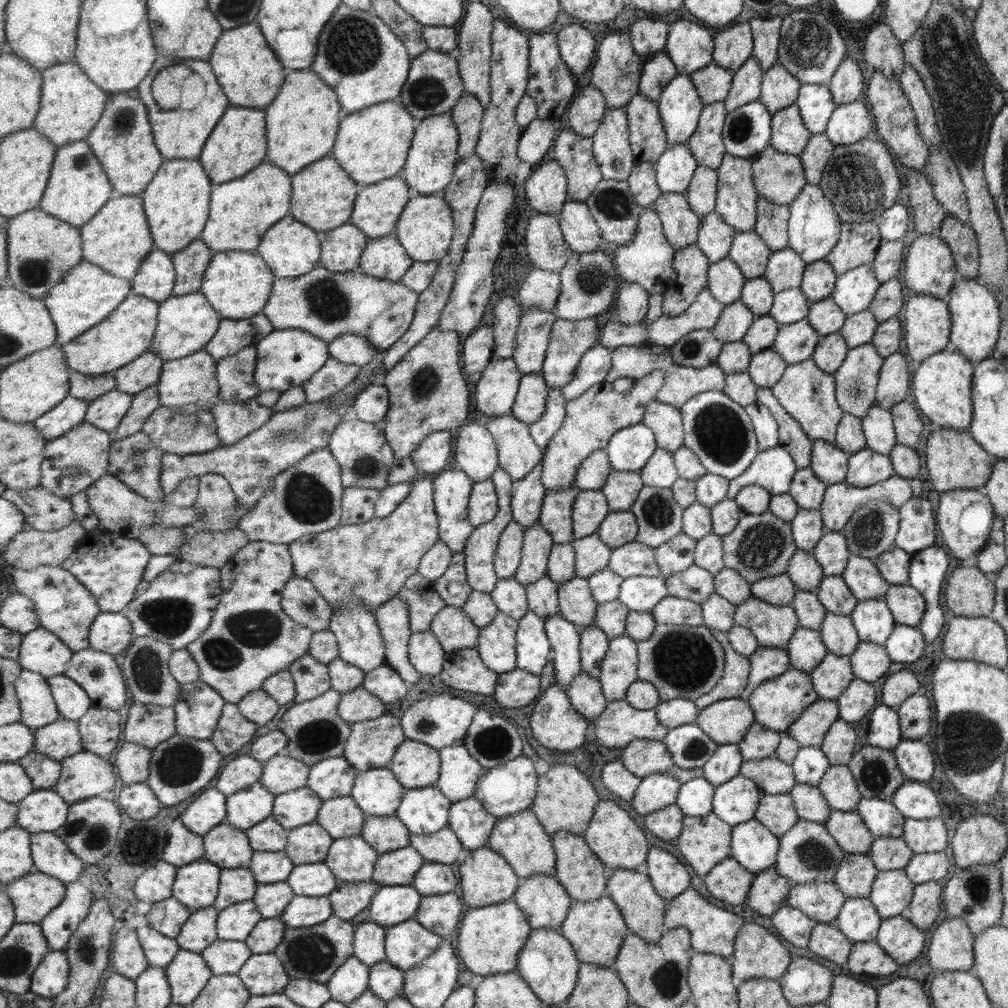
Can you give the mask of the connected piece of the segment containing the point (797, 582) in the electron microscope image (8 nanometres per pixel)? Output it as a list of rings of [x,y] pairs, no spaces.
[[[799,549],[791,556],[785,573],[796,589],[811,592],[815,591],[824,577],[819,564],[813,559],[812,552],[807,553]]]

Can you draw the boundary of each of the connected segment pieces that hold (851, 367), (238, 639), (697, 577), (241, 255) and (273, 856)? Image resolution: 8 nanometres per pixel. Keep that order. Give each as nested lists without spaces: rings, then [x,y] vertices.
[[[870,342],[847,349],[842,363],[832,372],[838,408],[857,418],[867,412],[874,401],[882,362]]]
[[[261,541],[249,542],[221,570],[223,594],[214,622],[186,649],[197,661],[202,681],[212,686],[228,703],[241,702],[249,693],[261,689],[266,678],[290,670],[291,665],[310,650],[314,631],[292,620],[282,607],[282,592],[289,579],[295,576],[294,568],[288,545]]]
[[[695,564],[685,572],[667,576],[666,583],[671,596],[699,602],[700,604],[714,592],[714,577],[710,571]]]
[[[233,250],[233,252],[214,253],[206,270],[202,290],[208,301],[219,311],[222,318],[248,319],[263,313],[273,292],[278,276],[258,252]]]
[[[259,850],[254,853],[251,872],[259,883],[287,881],[296,867],[286,851],[271,852]]]

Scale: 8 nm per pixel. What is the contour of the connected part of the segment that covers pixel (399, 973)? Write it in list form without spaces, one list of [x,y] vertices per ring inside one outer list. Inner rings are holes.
[[[385,960],[371,967],[369,989],[384,1002],[395,1001],[397,997],[406,997],[405,971]]]

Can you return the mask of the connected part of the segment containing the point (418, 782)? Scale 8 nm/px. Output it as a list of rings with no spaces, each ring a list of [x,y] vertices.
[[[407,738],[399,746],[389,768],[407,789],[435,785],[442,770],[440,750]]]

